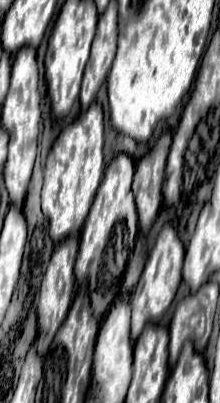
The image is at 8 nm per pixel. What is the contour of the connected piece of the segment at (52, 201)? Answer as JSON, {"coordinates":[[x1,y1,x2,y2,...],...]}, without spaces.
{"coordinates":[[95,101,85,113,81,113,57,135,45,159,41,209,43,215,49,219,49,237,53,241,61,241,73,231,79,233,93,203,95,191,101,183,103,169,103,111,101,105]]}

